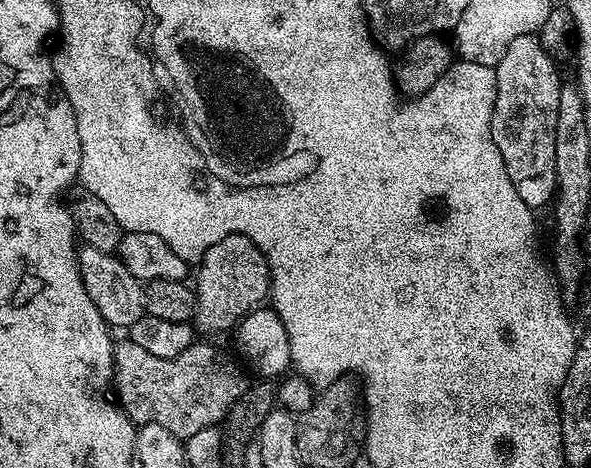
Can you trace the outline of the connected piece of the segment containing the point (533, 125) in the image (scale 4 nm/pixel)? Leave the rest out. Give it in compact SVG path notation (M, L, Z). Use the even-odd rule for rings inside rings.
M537 35L516 38L508 47L504 58L494 69L496 74L496 106L492 110L492 130L494 141L504 158L504 166L508 170L508 178L512 186L516 186L516 194L520 194L520 202L524 202L531 210L539 210L551 203L556 195L556 118L560 106L560 90L563 81L558 80L555 61L542 48Z

